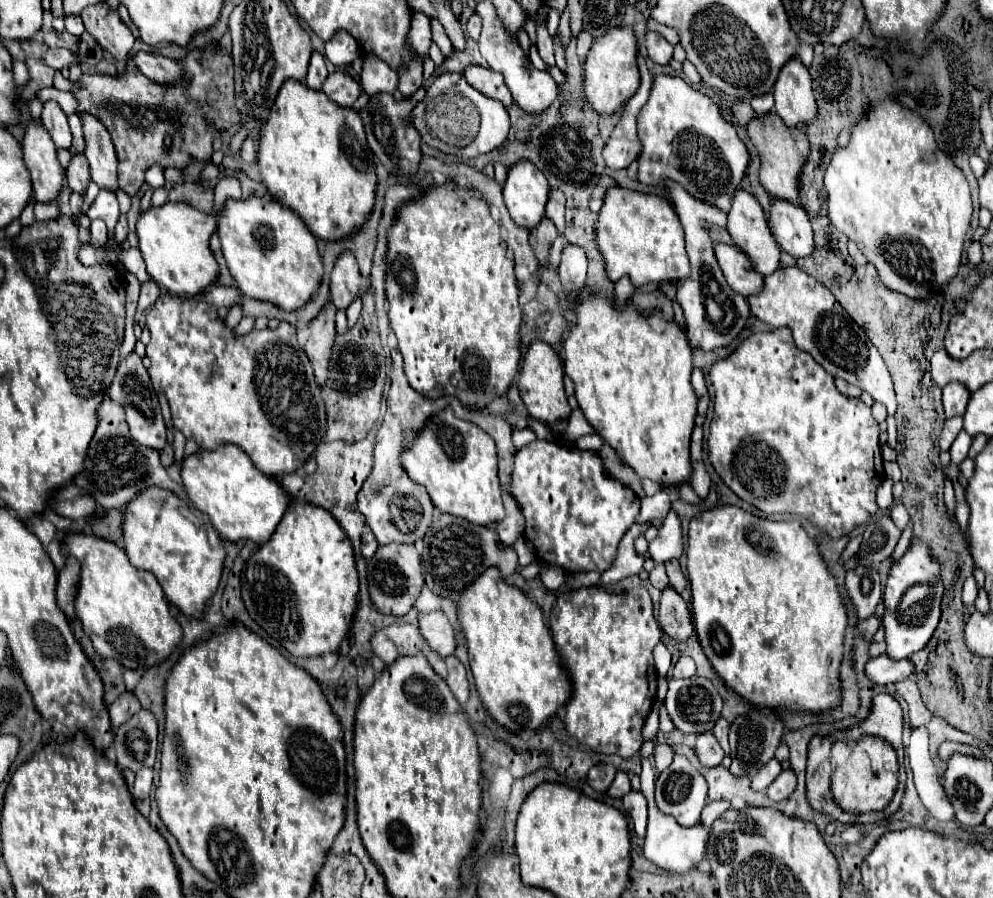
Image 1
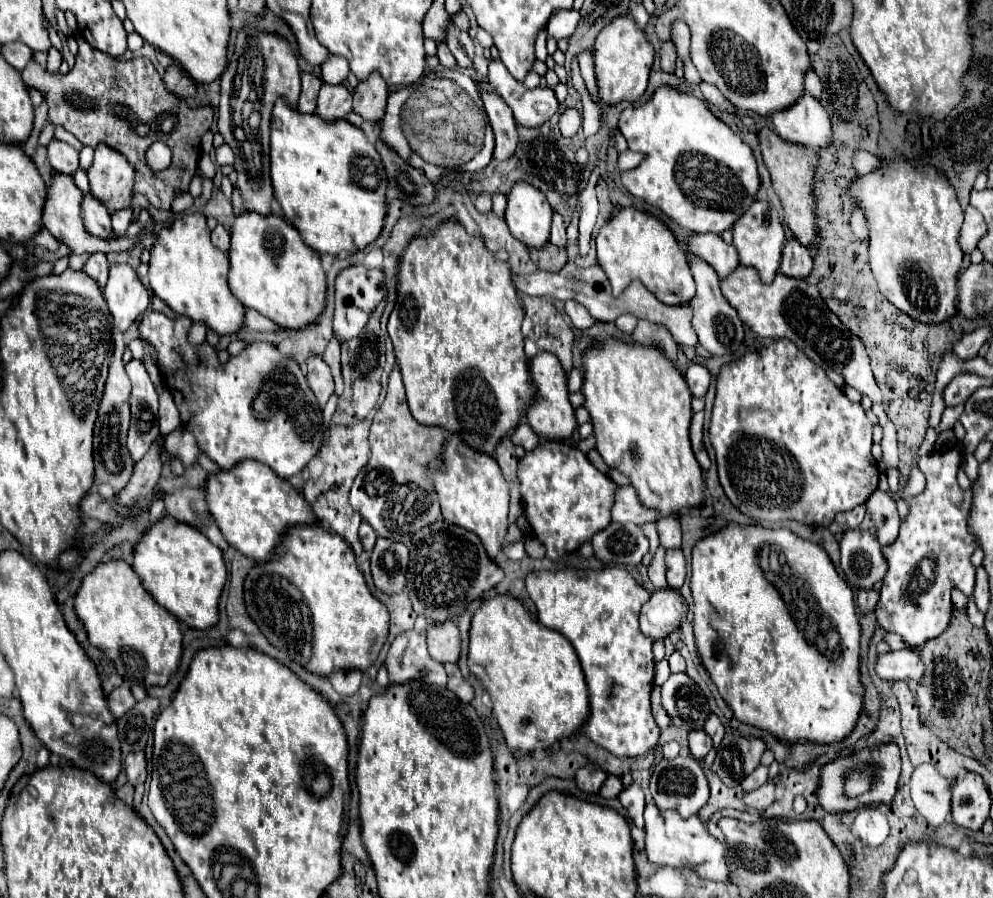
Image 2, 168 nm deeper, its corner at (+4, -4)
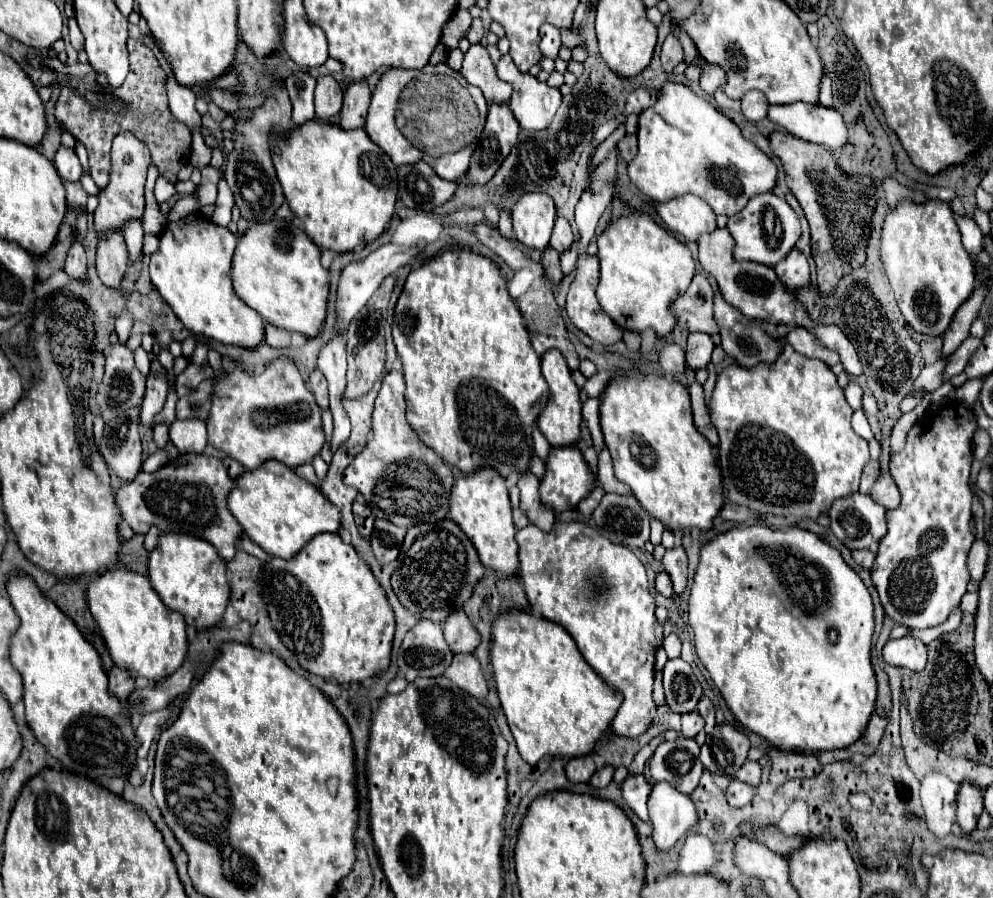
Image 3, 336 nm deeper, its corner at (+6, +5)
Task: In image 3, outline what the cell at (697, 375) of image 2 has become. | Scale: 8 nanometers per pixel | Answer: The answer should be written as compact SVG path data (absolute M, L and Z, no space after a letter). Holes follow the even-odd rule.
M691 332L687 340L687 366L697 370L703 368L711 362L711 352L713 352L713 340L705 332Z

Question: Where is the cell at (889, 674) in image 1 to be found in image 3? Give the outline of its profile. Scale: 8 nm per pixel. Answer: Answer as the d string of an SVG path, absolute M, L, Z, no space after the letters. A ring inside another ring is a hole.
M907 634L903 638L889 640L883 648L883 658L891 666L921 670L927 664L927 646L919 638Z

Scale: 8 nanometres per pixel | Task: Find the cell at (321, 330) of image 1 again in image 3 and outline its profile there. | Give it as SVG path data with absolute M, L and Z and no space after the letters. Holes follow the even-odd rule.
M315 370L315 372L311 372L311 376L309 376L309 384L311 384L311 392L313 392L313 396L315 396L315 402L319 404L321 410L325 410L327 404L329 404L329 400L327 400L327 380L325 380L325 376L323 376L319 370Z

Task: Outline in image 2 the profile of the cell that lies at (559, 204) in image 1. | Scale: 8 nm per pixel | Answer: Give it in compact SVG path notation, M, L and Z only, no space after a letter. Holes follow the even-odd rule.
M553 213L553 223L551 223L551 243L557 247L565 247L567 245L567 237L565 237L565 223L561 213Z

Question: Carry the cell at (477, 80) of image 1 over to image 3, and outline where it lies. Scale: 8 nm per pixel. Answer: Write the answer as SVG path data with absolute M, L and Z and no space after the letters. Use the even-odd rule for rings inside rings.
M507 104L489 106L485 128L481 132L481 138L477 140L471 164L465 172L469 184L473 186L487 184L495 176L497 168L501 168L511 148L517 144L517 136L519 124L509 106Z

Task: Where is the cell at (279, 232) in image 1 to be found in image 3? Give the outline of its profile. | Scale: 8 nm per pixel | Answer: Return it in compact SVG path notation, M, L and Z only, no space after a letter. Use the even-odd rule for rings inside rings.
M277 218L265 224L253 224L239 236L231 270L233 288L265 322L313 338L321 332L329 298L329 272L321 266L319 258L321 248L309 240L303 228Z

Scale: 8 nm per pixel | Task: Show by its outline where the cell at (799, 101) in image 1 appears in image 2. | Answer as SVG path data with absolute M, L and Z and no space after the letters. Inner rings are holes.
M805 93L801 101L793 107L781 109L771 115L773 129L779 137L791 143L799 143L811 149L821 149L831 141L831 123L829 115L821 107L821 103Z

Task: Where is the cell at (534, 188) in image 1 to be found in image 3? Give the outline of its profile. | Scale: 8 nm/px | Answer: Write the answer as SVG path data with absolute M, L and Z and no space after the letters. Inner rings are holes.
M541 192L523 194L513 212L513 230L515 238L533 250L545 250L549 246L551 230L557 220L557 210L551 196Z

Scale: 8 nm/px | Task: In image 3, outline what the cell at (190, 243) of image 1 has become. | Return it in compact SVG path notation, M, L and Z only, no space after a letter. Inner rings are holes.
M203 218L203 224L199 220L171 222L167 230L163 230L159 242L161 246L153 252L149 264L151 282L165 298L165 302L173 308L177 318L185 324L185 328L197 336L205 336L227 346L241 346L249 350L259 348L265 340L265 322L255 310L251 310L245 302L241 302L231 284L231 262L237 246L237 236L231 234L227 228L215 226L209 218Z

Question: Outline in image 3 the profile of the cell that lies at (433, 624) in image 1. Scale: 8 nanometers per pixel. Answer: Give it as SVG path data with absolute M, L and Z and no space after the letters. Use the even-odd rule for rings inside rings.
M455 610L449 614L449 618L443 622L443 634L445 634L449 648L455 654L473 652L481 642L477 628L469 622L469 618L463 610Z

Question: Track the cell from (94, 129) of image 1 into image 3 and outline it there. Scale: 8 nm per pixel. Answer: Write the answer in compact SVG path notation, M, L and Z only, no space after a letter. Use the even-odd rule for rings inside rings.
M121 132L113 140L113 152L111 152L111 182L107 188L99 194L99 206L95 210L95 224L93 230L97 238L107 236L109 232L123 230L123 222L143 218L145 210L145 176L149 166L149 148L139 142L131 132Z

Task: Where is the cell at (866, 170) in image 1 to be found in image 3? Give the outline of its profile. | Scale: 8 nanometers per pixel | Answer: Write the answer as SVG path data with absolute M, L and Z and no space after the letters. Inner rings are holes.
M929 200L927 204L901 202L895 210L889 212L889 216L885 218L885 224L883 224L881 260L885 264L895 298L899 302L899 310L903 312L905 320L917 332L927 334L927 336L941 336L949 328L959 306L971 296L971 292L975 288L973 260L961 242L961 232L957 228L951 208L939 200Z

